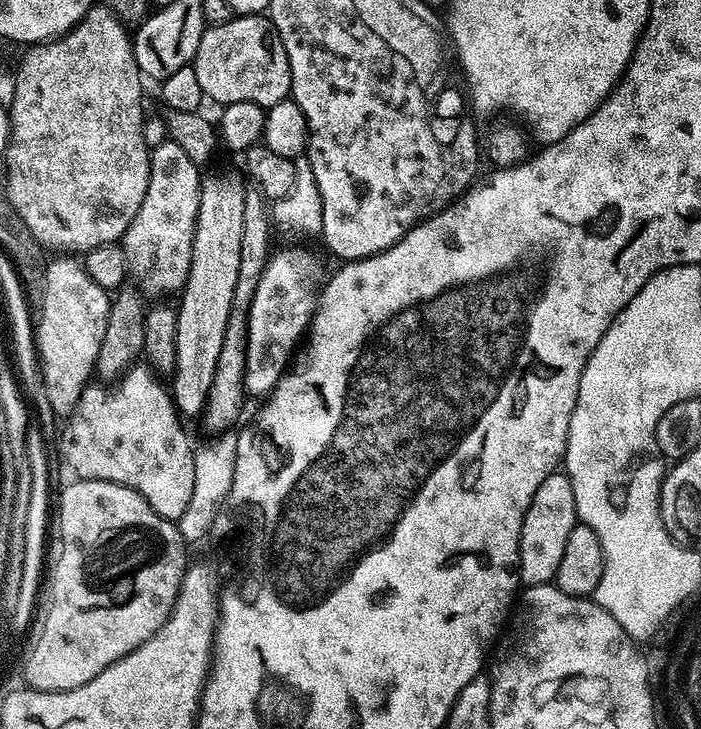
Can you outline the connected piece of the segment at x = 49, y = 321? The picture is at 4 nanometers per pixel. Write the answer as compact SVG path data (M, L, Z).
M60 254L47 261L42 272L44 297L40 300L40 321L35 321L36 351L40 365L40 377L46 386L46 398L50 398L50 406L57 417L67 417L72 411L81 393L84 392L96 368L98 350L102 346L102 338L106 338L106 322L108 321L109 293L89 278L87 270L79 259L68 254Z

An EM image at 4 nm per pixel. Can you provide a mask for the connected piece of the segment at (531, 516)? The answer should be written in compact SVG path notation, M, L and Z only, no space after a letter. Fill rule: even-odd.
M560 470L552 472L534 490L534 498L530 498L530 506L522 518L520 531L520 583L524 586L533 584L551 584L558 574L558 565L562 562L562 554L566 551L566 541L570 538L570 530L577 523L574 506L574 486L570 486L570 478Z

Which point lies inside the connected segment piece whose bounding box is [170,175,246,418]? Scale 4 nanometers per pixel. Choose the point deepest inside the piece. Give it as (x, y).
(201, 317)

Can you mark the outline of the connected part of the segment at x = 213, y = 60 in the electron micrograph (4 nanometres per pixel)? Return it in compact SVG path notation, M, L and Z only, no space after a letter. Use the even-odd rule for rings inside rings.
M264 14L233 15L231 20L205 27L198 42L194 67L198 74L198 86L202 86L205 97L209 101L217 100L217 105L220 106L234 102L254 102L260 108L267 110L278 102L289 99L292 90L290 62L286 58L286 50L276 34L276 29L272 27L271 19Z

